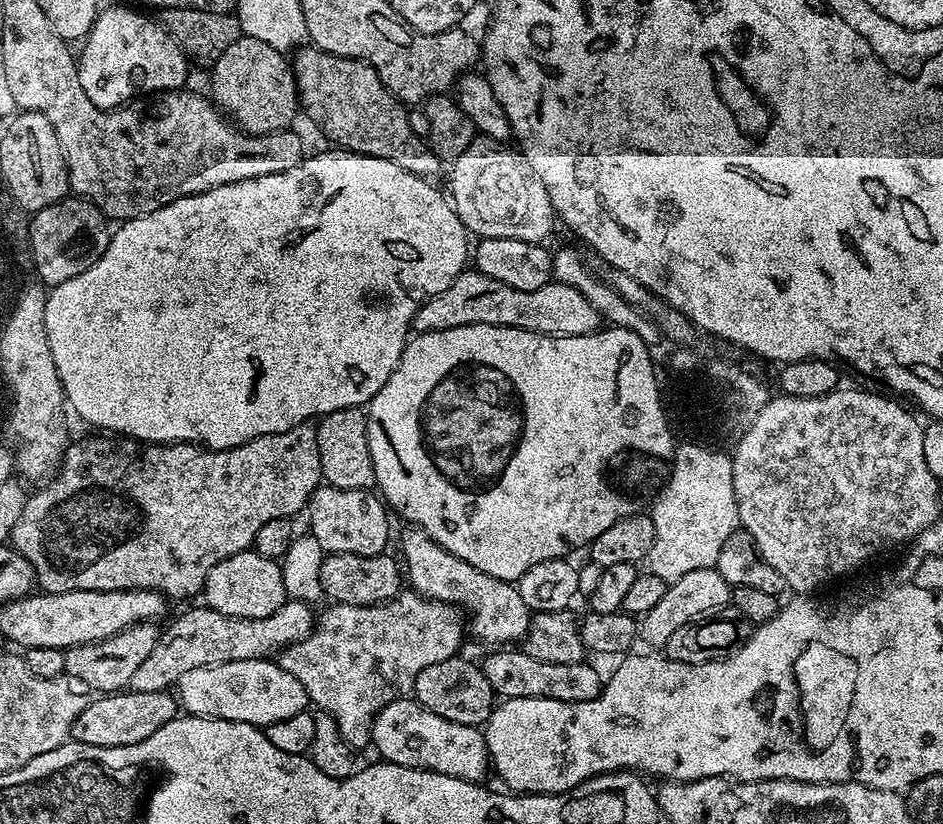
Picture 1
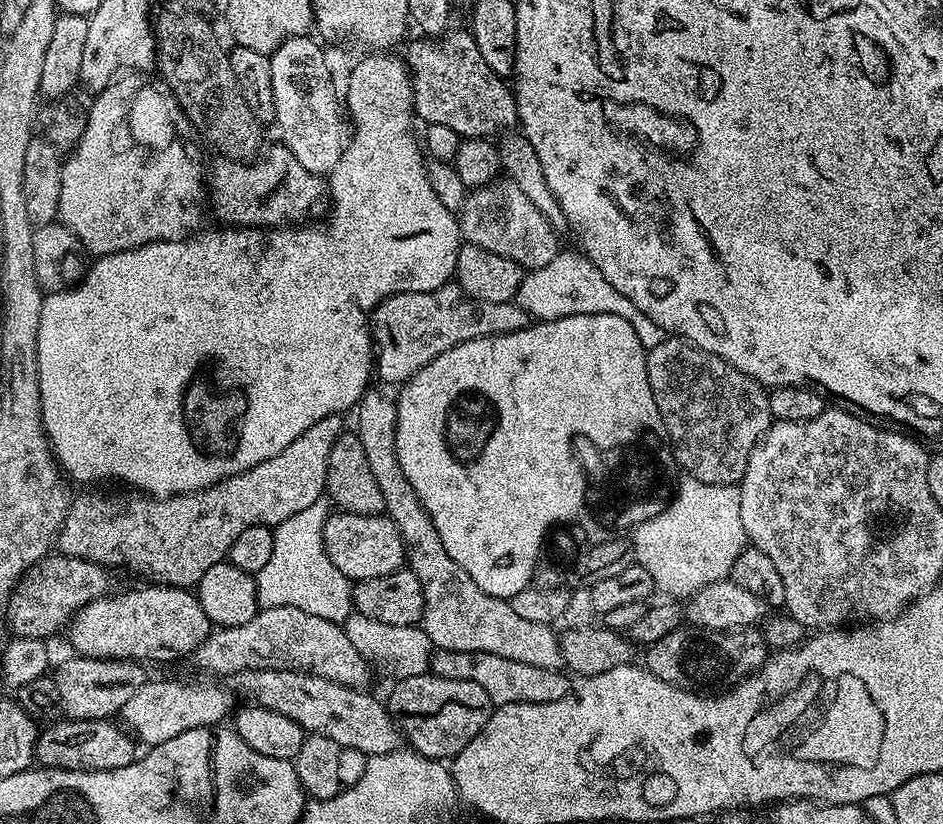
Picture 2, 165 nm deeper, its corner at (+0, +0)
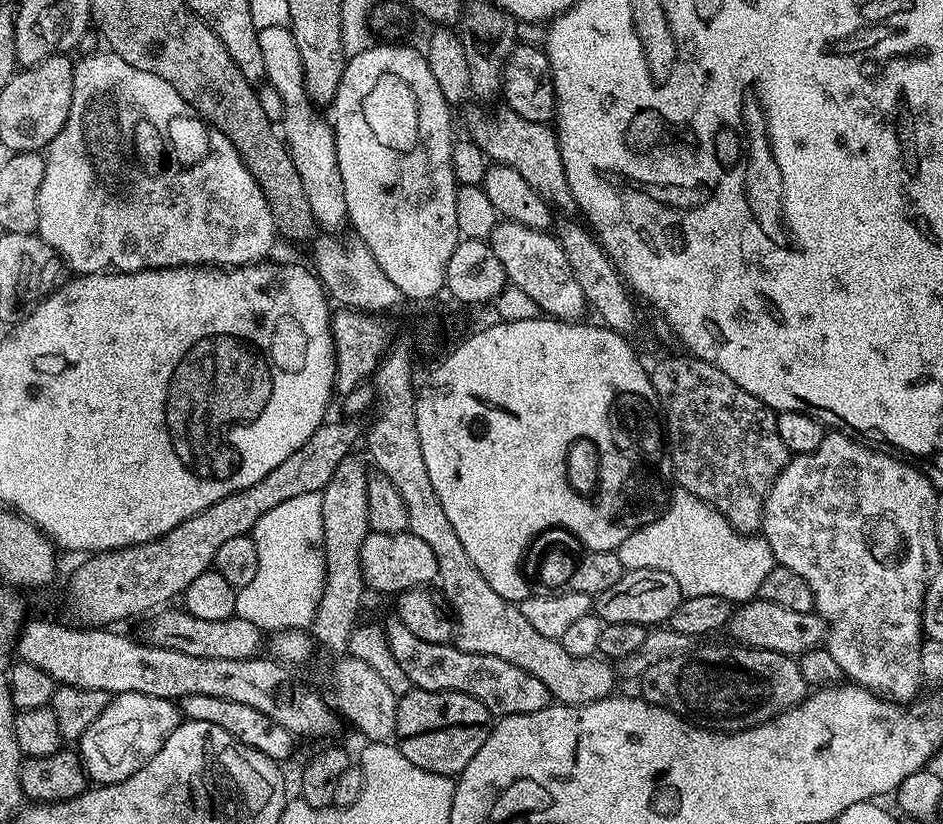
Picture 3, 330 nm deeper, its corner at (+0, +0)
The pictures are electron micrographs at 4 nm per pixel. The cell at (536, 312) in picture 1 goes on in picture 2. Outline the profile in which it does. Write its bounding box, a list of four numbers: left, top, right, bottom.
[370,282,530,386]

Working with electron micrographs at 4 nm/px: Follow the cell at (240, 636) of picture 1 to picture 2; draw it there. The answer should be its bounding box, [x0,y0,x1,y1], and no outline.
[190,606,369,689]

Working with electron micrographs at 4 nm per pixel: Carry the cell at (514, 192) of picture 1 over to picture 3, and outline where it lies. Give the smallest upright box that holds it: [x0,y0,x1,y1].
[487,219,586,321]

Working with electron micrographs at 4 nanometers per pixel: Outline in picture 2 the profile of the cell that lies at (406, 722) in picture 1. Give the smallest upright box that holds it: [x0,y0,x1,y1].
[226,670,402,756]

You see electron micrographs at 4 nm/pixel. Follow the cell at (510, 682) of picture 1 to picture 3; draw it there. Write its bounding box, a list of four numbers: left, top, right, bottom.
[382,618,553,718]

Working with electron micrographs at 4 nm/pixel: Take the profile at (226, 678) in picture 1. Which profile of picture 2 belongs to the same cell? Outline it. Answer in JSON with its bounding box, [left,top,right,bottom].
[118,679,234,746]

